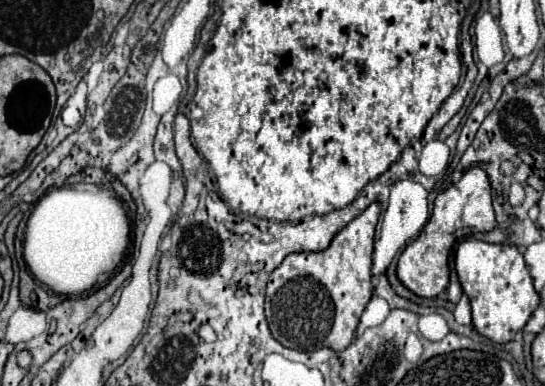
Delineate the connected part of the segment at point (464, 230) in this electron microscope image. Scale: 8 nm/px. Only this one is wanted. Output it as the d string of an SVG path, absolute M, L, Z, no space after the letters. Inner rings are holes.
M472 166L464 176L452 184L448 190L440 192L434 200L432 216L422 228L420 236L410 242L398 260L398 278L414 294L432 298L446 290L450 282L450 250L456 240L470 236L474 232L488 232L496 226L496 216L492 208L492 186L488 174L480 166Z

